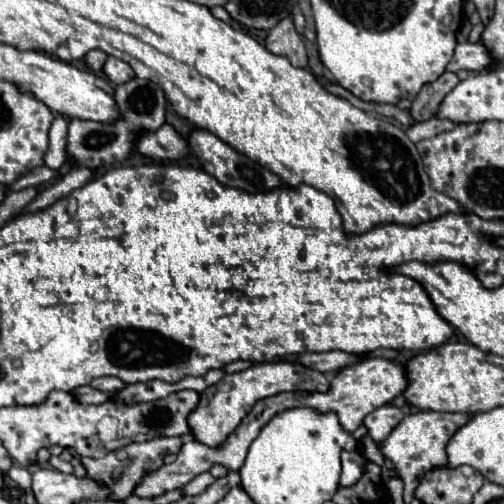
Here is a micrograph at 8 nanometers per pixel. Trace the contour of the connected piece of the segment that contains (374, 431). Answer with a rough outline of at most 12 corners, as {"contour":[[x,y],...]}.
{"contour":[[383,405],[365,417],[365,427],[381,443],[403,419],[403,411]]}

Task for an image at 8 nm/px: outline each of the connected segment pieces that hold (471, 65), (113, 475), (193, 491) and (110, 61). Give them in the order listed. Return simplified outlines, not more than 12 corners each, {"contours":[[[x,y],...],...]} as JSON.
{"contours":[[[459,43],[447,71],[479,73],[495,59],[483,43]],[[179,437],[129,443],[101,459],[79,457],[87,477],[129,499],[143,477],[179,453]],[[201,473],[183,487],[183,495],[201,495],[211,483],[211,473]],[[107,57],[105,75],[115,83],[127,83],[135,71],[117,57]]]}

